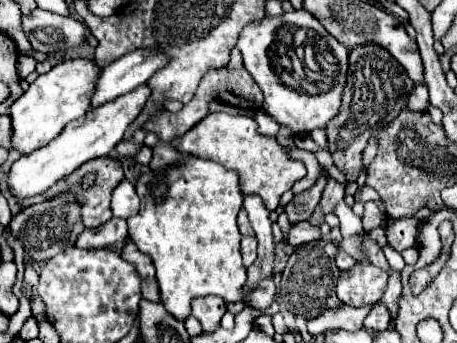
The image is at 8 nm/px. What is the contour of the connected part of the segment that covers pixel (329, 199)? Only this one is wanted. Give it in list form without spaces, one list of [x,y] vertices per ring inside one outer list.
[[[328,178],[326,188],[324,188],[324,192],[322,192],[322,200],[320,200],[322,212],[324,212],[324,214],[332,212],[334,206],[336,206],[336,202],[340,202],[340,200],[344,200],[344,184],[336,182],[334,178]]]

